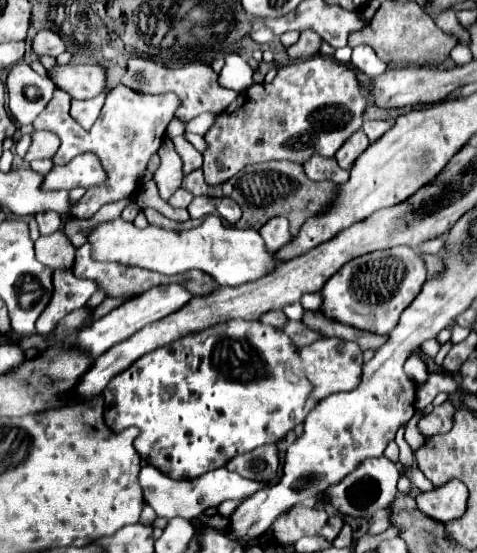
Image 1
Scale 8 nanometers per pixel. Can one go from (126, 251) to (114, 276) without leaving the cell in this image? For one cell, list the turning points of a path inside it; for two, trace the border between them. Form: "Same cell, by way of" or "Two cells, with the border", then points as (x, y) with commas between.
Two cells, with the border (87, 244), (91, 246), (91, 256), (93, 262), (117, 263), (119, 266), (141, 267), (142, 269), (155, 271), (167, 276), (182, 275)

